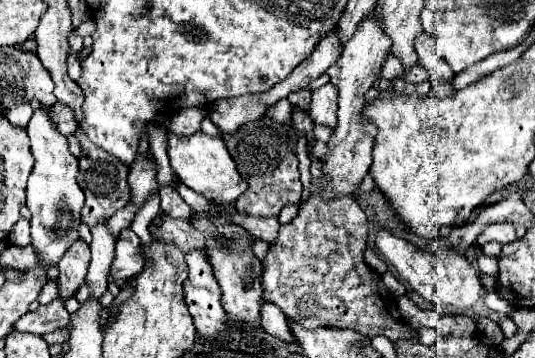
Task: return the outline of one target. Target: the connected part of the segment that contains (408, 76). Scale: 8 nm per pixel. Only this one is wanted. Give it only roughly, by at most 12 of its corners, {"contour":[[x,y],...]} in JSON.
{"contour":[[420,65],[409,69],[402,77],[409,83],[430,81]]}

